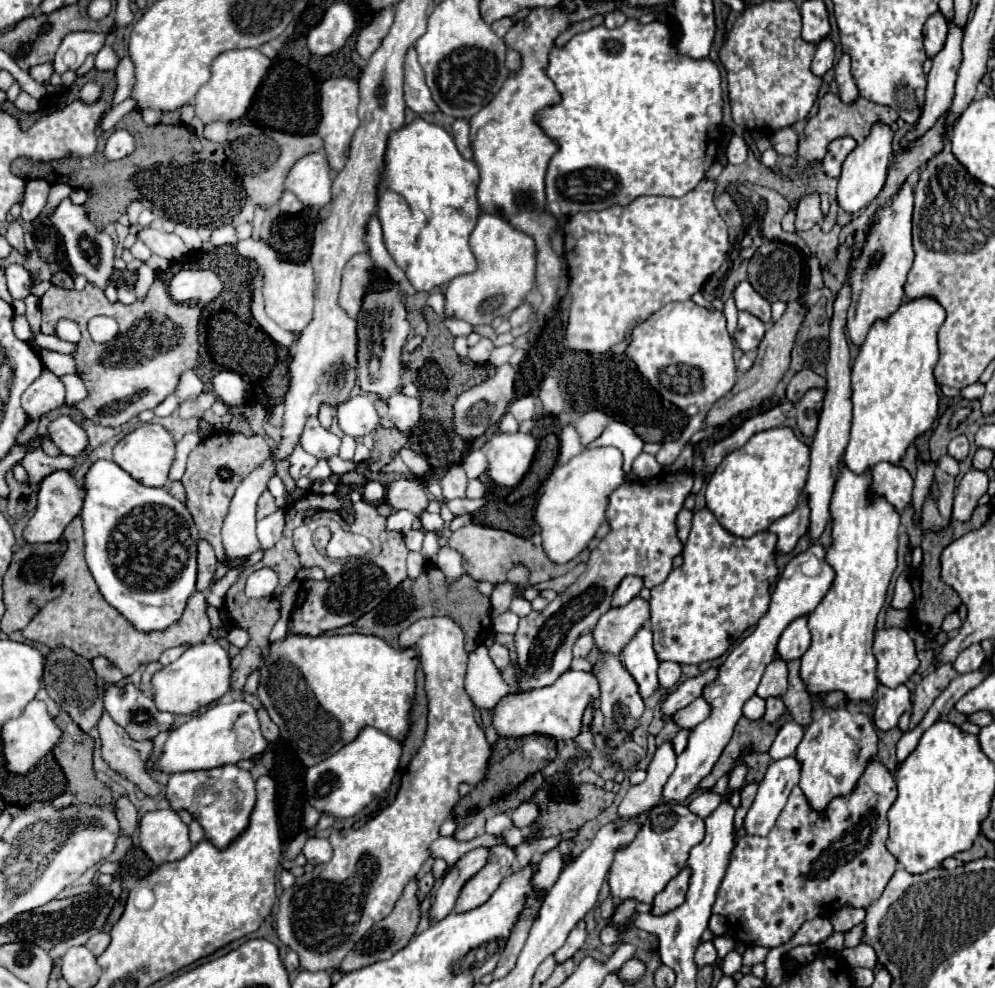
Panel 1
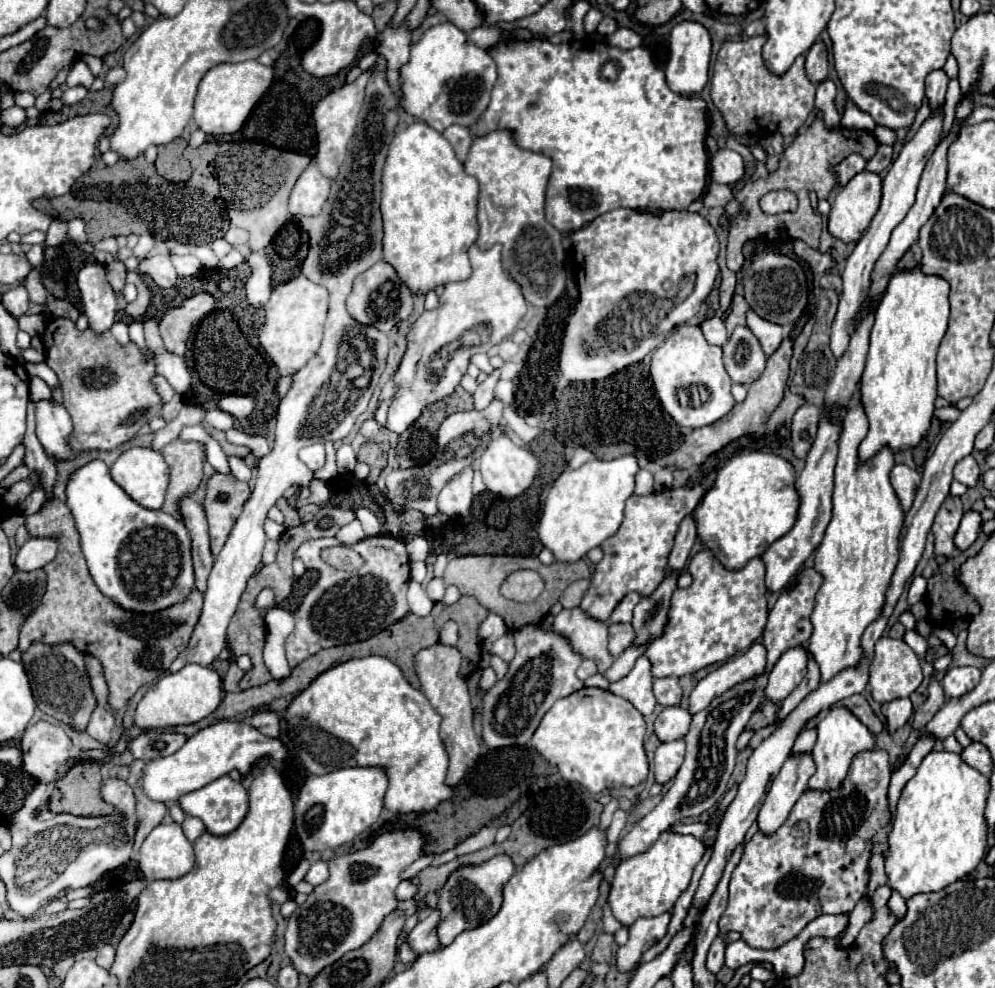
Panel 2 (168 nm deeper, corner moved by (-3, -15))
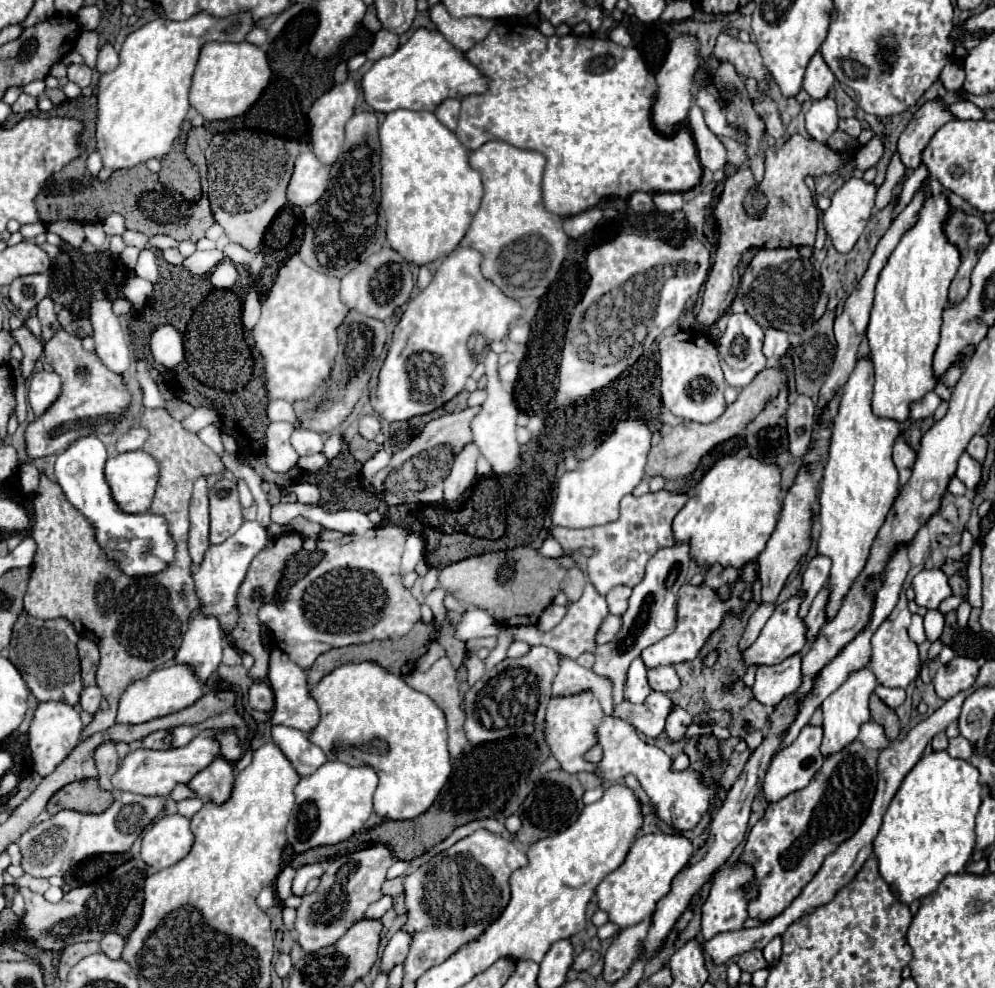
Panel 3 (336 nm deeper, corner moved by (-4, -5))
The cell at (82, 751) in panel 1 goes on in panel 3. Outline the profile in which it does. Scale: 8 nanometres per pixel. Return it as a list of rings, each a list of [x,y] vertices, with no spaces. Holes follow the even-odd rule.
[[[80,779],[64,785],[54,797],[48,801],[46,809],[50,815],[60,809],[74,809],[82,813],[100,813],[112,805],[114,797],[110,791],[100,789],[96,779]]]

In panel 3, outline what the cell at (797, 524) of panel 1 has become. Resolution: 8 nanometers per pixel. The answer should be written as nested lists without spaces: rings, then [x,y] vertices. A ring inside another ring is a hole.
[[[836,391],[830,401],[826,403],[826,407],[820,411],[820,415],[816,417],[816,423],[814,423],[814,431],[812,431],[812,441],[810,441],[810,447],[806,451],[806,455],[802,457],[802,469],[798,471],[792,487],[788,489],[786,493],[786,499],[784,499],[784,509],[782,509],[782,515],[780,515],[780,521],[778,521],[778,527],[776,531],[772,533],[772,537],[768,539],[766,543],[766,549],[758,555],[758,565],[760,565],[760,581],[762,581],[762,599],[764,603],[754,611],[754,615],[750,617],[748,621],[748,627],[742,635],[742,641],[740,641],[740,651],[750,647],[760,629],[764,627],[764,623],[770,619],[770,615],[774,613],[774,603],[776,603],[776,597],[778,593],[782,591],[784,587],[784,581],[788,579],[788,575],[792,573],[792,569],[796,567],[796,563],[800,561],[800,557],[810,549],[810,543],[812,543],[812,525],[814,525],[814,517],[816,517],[816,503],[818,503],[818,487],[822,483],[822,475],[824,475],[824,465],[826,465],[826,457],[828,457],[828,449],[830,449],[830,439],[832,439],[832,425],[834,425],[834,419],[838,415],[838,407],[840,407],[840,397],[842,393]]]

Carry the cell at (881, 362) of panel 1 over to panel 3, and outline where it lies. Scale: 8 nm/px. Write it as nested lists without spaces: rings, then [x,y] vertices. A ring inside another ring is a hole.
[[[944,195],[928,197],[920,211],[918,223],[900,239],[898,247],[890,255],[890,261],[882,269],[878,285],[876,285],[874,309],[870,315],[870,325],[868,325],[866,335],[870,343],[870,361],[876,373],[872,411],[874,415],[882,419],[896,419],[898,423],[904,423],[906,419],[910,419],[910,407],[922,401],[922,397],[934,391],[936,387],[932,359],[934,359],[934,351],[940,339],[942,313],[948,305],[948,287],[960,267],[958,249],[950,245],[942,233],[942,221],[946,221],[948,213],[950,213],[950,205]]]

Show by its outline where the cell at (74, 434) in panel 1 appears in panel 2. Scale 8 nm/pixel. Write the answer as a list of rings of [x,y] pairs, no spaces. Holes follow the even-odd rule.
[[[45,399],[35,403],[37,413],[37,439],[41,441],[43,449],[57,459],[67,459],[73,455],[67,439],[73,431],[71,417],[61,403],[55,399]]]

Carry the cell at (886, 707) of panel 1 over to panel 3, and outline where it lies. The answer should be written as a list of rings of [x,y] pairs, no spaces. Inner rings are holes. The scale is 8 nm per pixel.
[[[878,685],[876,687],[876,695],[890,707],[890,709],[896,709],[904,703],[906,699],[906,691],[904,689],[890,689],[890,687],[884,687],[884,685]]]

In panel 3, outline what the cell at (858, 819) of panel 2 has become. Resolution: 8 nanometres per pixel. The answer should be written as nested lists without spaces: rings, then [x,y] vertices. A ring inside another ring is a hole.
[[[868,721],[866,725],[862,725],[856,741],[840,753],[830,755],[804,789],[792,793],[790,797],[784,797],[778,803],[768,805],[762,819],[750,829],[744,843],[744,851],[740,855],[740,863],[752,867],[754,871],[754,879],[748,885],[758,889],[758,895],[748,899],[748,917],[768,921],[770,917],[782,913],[782,909],[786,909],[786,905],[790,905],[790,901],[794,901],[794,897],[798,897],[798,893],[814,879],[826,855],[830,855],[832,849],[836,849],[842,841],[850,839],[856,833],[856,829],[862,825],[870,811],[876,793],[874,783],[878,781],[878,755],[888,747],[888,743],[890,741],[886,739],[884,729],[878,723]]]

